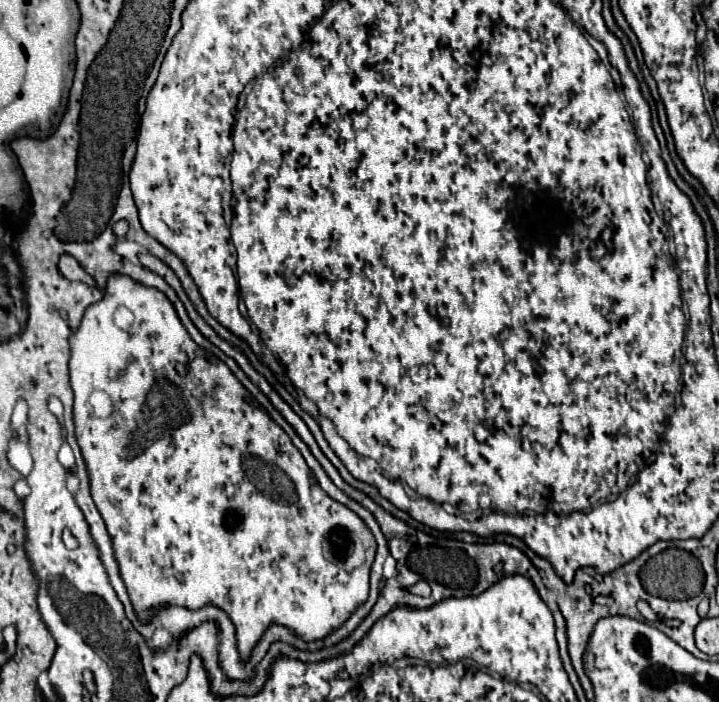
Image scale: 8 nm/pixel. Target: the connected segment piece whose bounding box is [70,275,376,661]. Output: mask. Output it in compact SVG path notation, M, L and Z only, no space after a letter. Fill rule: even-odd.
M112 275L108 279L104 301L90 305L84 313L84 321L80 323L80 329L72 333L70 349L72 349L70 385L74 391L74 423L76 423L78 445L82 449L82 455L86 455L84 459L90 475L92 499L98 511L102 513L102 518L108 523L106 527L114 541L116 559L120 561L120 573L124 577L124 585L128 589L130 601L136 605L136 609L140 607L142 613L148 613L152 605L164 605L164 601L172 601L172 605L188 605L188 609L200 609L200 605L208 605L208 601L212 601L232 617L232 623L236 625L240 657L242 661L248 661L252 645L256 645L256 641L262 637L264 629L272 625L272 621L280 621L280 625L288 625L298 637L304 637L304 641L314 641L326 637L332 629L336 629L336 625L340 625L340 621L344 621L344 617L348 617L348 613L352 613L352 609L356 609L356 605L360 605L360 601L368 597L368 573L376 555L376 541L372 533L368 533L364 521L360 521L356 513L344 509L344 505L332 501L332 497L328 497L322 491L316 477L308 469L302 453L292 445L284 429L280 429L280 425L272 421L272 417L266 411L260 409L258 401L236 379L236 375L228 369L224 361L216 359L214 365L206 355L206 351L192 341L182 321L178 319L176 309L172 307L168 297L164 297L164 293L146 287L142 283L136 283L126 275ZM120 305L128 307L134 313L134 323L128 329L118 329L112 321L112 313ZM96 389L108 393L110 399L116 401L114 413L106 419L96 417L88 403L90 393ZM120 401L126 401L126 409L118 407ZM176 429L180 431L182 437L172 437Z

